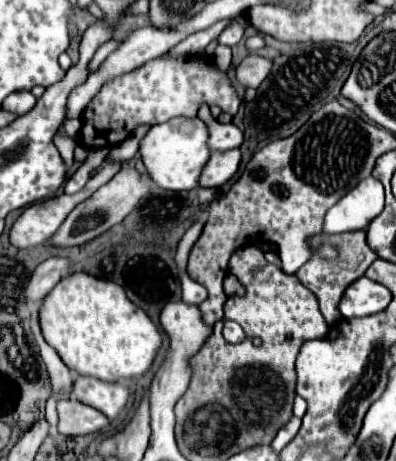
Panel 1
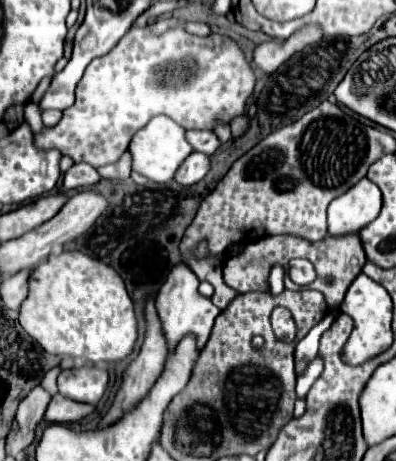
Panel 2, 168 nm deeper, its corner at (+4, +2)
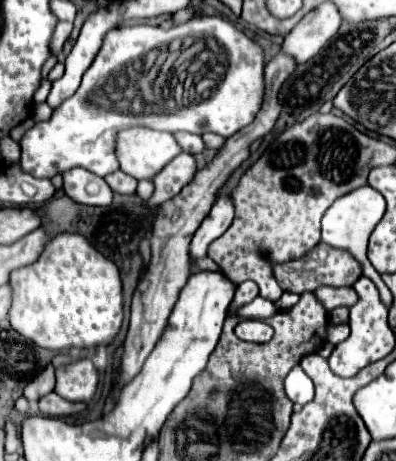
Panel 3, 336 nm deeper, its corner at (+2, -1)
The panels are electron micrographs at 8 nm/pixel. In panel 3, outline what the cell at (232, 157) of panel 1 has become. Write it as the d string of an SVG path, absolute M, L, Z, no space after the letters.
M180 153L180 157L174 157L154 179L154 193L146 201L150 209L158 207L160 203L176 197L180 189L194 177L196 173L196 163L190 153Z

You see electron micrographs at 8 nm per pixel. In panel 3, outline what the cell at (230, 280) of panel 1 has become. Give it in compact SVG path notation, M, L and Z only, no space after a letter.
M318 243L308 255L296 261L288 261L282 265L274 267L274 275L284 291L290 293L306 293L306 291L316 291L322 285L332 285L332 287L344 287L344 285L354 285L356 279L362 275L362 269L358 261L342 249L332 249L326 243Z

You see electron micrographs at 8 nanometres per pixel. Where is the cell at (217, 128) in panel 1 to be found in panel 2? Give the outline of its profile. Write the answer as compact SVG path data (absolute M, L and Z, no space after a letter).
M190 130L186 132L186 140L192 144L194 150L204 154L214 154L222 144L212 130Z

